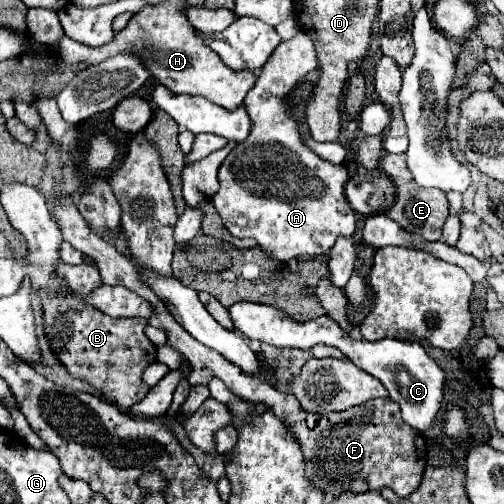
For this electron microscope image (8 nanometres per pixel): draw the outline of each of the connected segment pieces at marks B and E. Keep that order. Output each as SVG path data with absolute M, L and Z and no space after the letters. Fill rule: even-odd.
M60 260L56 272L68 280L72 294L44 302L44 326L50 348L56 352L56 356L72 376L88 380L94 388L98 388L104 396L120 406L134 406L150 390L150 386L142 380L144 368L156 362L156 346L150 344L144 332L148 320L110 318L80 300L80 296L90 294L96 286L102 284L94 262L86 266L71 266Z
M386 154L382 160L380 160L380 166L382 170L392 178L394 186L396 186L396 202L394 206L388 210L388 216L392 220L396 220L402 228L406 228L408 232L414 232L414 234L420 234L422 238L426 240L440 240L442 236L442 226L448 218L448 200L446 200L446 194L436 190L436 188L420 188L416 186L408 166L406 166L406 158L404 154Z

